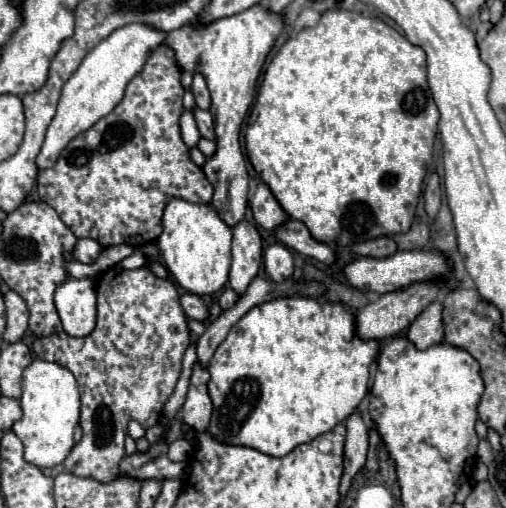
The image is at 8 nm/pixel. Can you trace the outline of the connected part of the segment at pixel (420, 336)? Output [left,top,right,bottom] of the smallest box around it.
[406,302,444,350]

